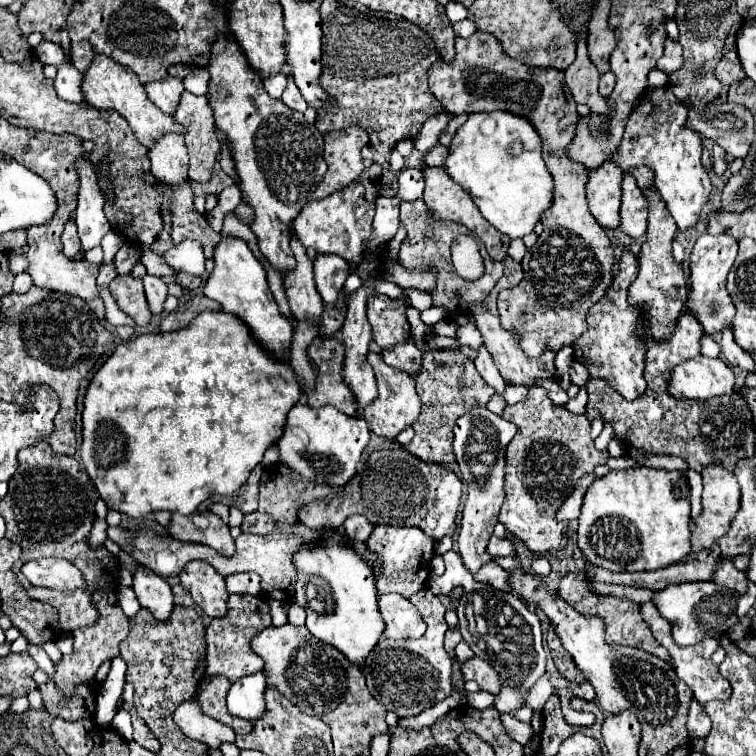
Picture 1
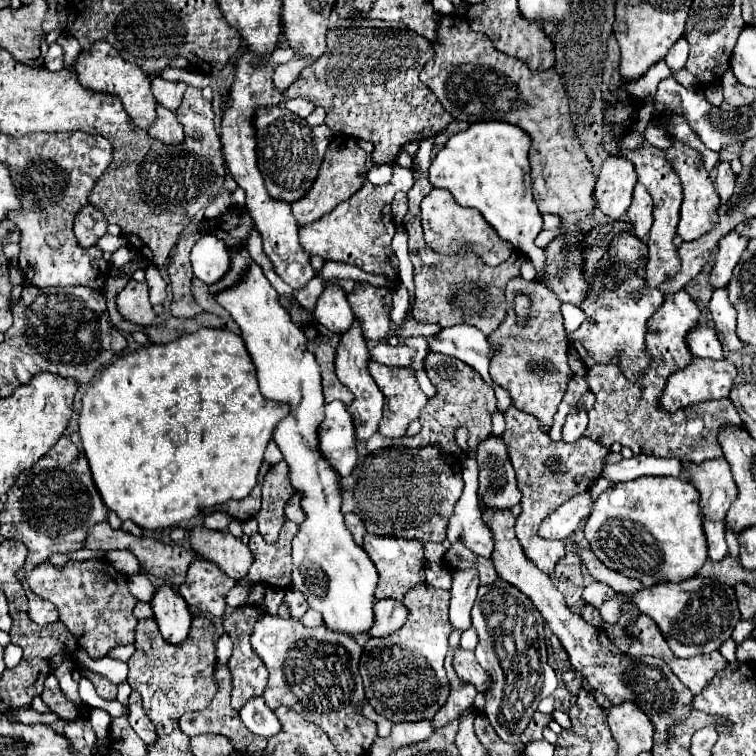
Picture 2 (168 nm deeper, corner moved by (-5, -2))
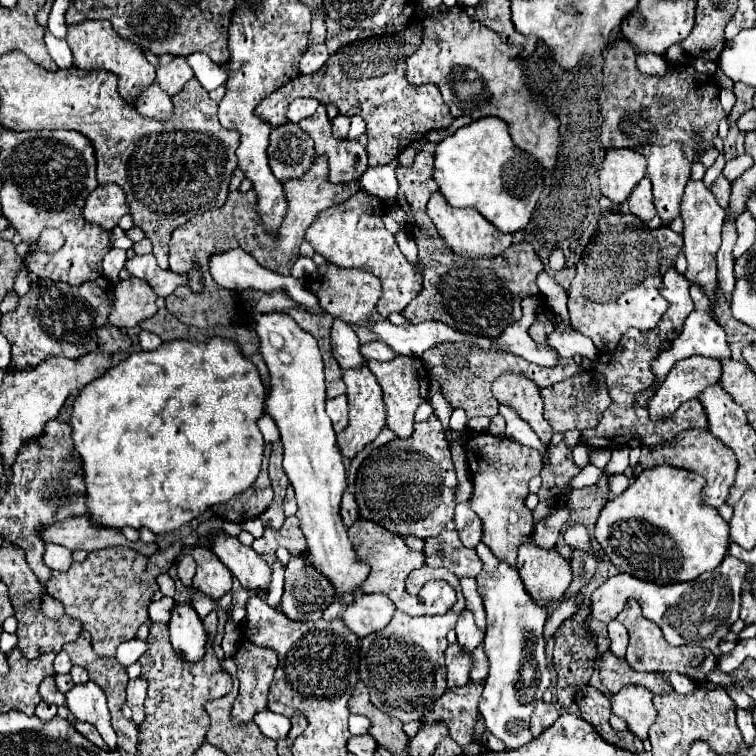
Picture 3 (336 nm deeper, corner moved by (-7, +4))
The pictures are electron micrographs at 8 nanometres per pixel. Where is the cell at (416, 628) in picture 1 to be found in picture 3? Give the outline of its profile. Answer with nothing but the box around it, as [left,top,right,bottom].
[344,594,396,638]

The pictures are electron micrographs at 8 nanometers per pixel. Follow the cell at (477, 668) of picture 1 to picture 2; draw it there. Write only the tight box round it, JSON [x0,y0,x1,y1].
[452,648,490,692]

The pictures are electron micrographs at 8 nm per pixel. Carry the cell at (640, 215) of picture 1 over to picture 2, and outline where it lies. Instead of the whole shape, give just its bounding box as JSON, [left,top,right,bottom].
[628,184,652,238]

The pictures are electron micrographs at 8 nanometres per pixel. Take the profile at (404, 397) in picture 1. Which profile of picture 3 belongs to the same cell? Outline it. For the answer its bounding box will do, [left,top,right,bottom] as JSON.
[368,356,430,438]

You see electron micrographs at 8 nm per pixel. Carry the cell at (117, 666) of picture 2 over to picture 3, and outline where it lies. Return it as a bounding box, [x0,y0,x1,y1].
[116,638,146,668]

